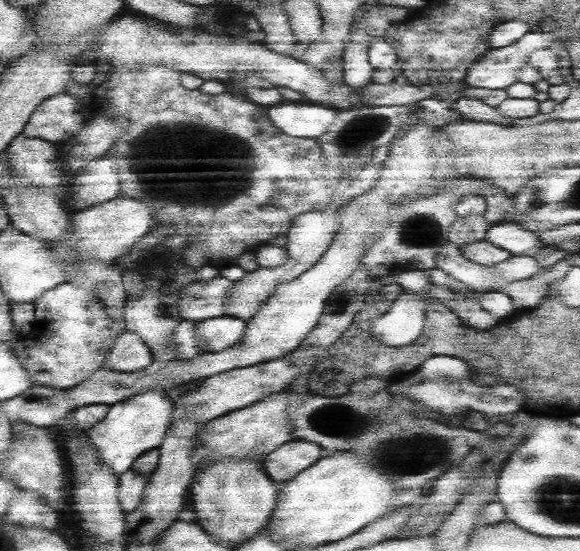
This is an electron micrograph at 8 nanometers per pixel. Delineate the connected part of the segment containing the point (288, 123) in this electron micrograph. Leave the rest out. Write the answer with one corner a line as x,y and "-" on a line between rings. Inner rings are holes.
311,102
311,104
281,104
269,108
271,126
277,126
277,130
283,130
289,136
305,138
317,138
325,134
335,120
337,110

